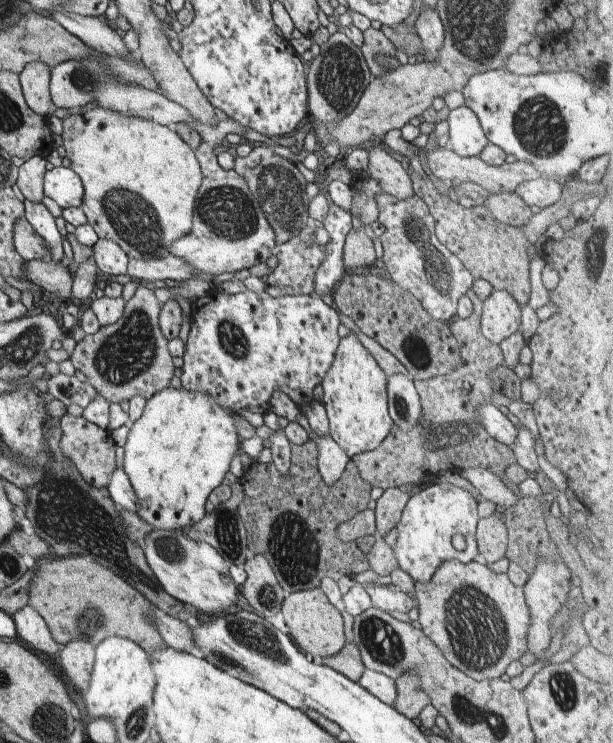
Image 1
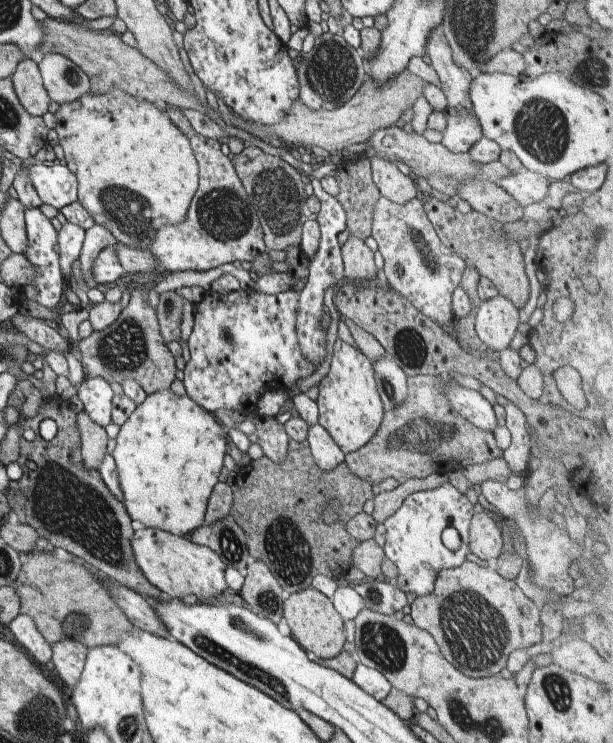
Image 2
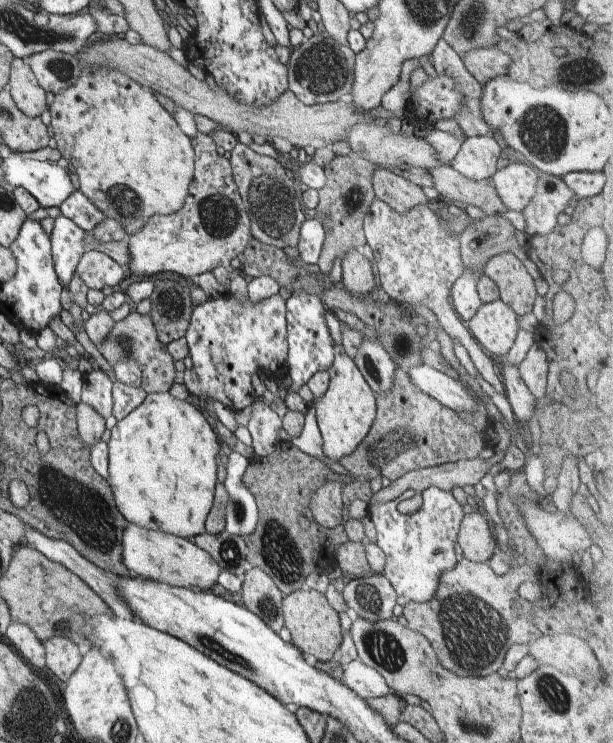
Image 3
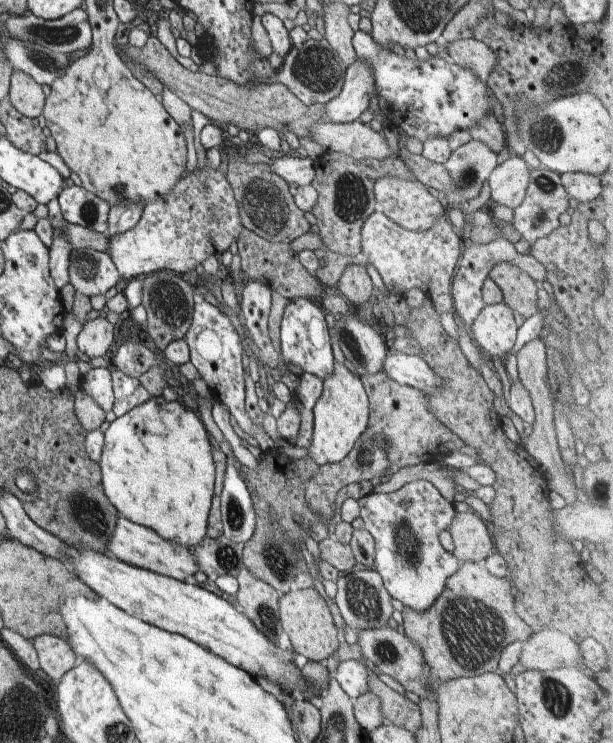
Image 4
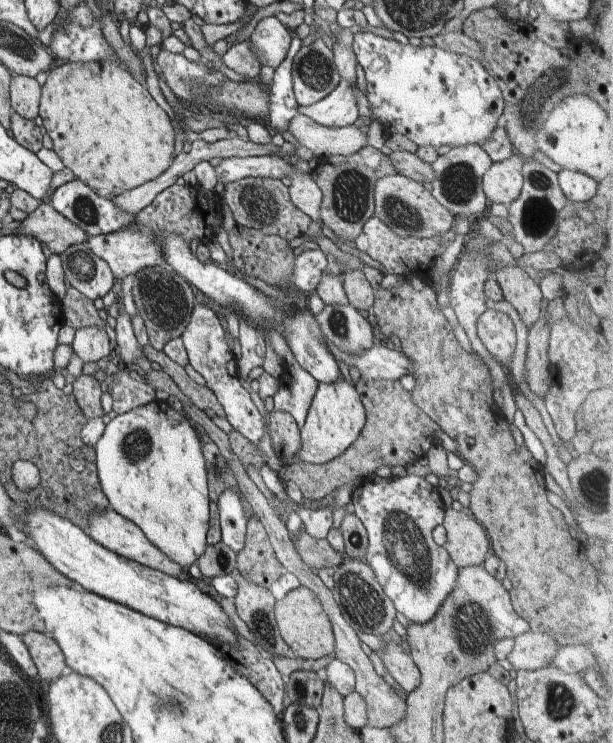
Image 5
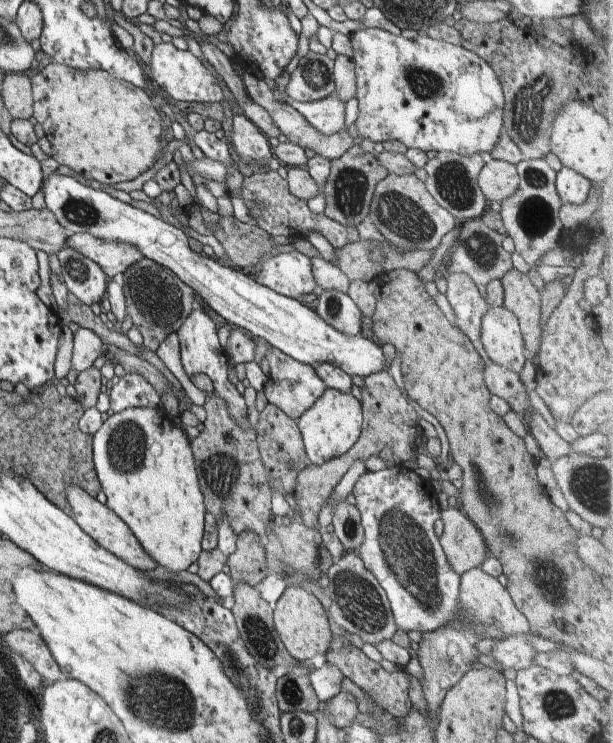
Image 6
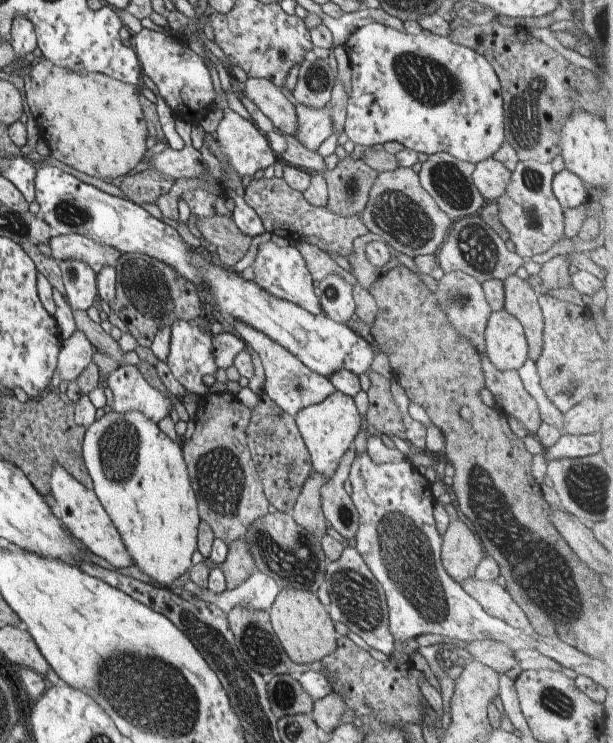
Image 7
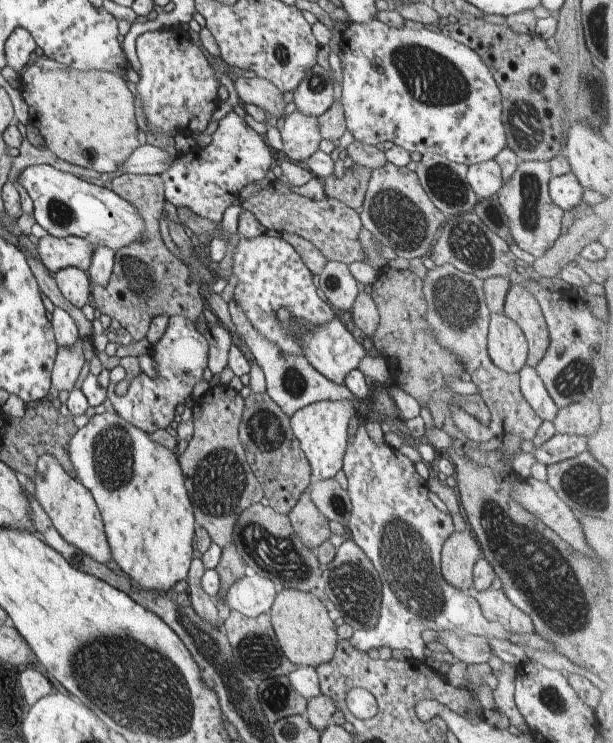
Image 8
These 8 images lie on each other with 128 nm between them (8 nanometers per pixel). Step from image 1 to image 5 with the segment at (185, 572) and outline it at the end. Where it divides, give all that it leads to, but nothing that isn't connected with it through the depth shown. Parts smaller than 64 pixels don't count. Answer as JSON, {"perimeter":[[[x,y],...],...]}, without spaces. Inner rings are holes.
{"perimeter":[[[112,508],[106,509],[106,512],[102,512],[102,514],[90,514],[88,516],[88,534],[94,539],[94,542],[128,560],[139,562],[141,565],[164,572],[164,574],[170,576],[181,578],[185,573],[185,569],[178,566],[174,560],[170,560],[170,557],[166,556],[166,554],[160,552],[134,522],[124,518]]]}

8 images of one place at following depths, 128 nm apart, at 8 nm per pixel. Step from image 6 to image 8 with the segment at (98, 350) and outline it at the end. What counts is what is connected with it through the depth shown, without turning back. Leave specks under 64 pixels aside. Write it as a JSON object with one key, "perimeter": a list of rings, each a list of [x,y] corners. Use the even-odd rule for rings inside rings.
{"perimeter":[[[80,337],[74,346],[57,347],[57,355],[51,372],[51,386],[62,394],[69,393],[74,388],[85,361],[83,339]]]}

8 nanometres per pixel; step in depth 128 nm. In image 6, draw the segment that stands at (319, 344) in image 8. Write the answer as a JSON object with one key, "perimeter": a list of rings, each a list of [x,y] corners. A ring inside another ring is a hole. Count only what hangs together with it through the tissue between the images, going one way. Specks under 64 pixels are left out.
{"perimeter":[[[52,173],[43,183],[43,186],[42,192],[44,192],[46,206],[56,216],[57,224],[65,228],[68,237],[76,233],[90,233],[94,238],[100,238],[100,240],[114,240],[114,242],[132,244],[142,252],[143,256],[174,272],[183,283],[190,286],[196,294],[200,294],[202,300],[214,312],[225,318],[228,324],[240,327],[256,340],[264,338],[266,342],[269,342],[270,345],[287,354],[290,358],[308,364],[311,367],[314,367],[314,364],[326,362],[338,366],[350,376],[358,374],[364,379],[371,374],[378,374],[378,372],[384,372],[390,368],[382,348],[372,340],[364,338],[362,335],[346,336],[346,334],[338,332],[330,324],[326,324],[316,314],[313,306],[274,292],[271,288],[261,285],[246,271],[237,271],[228,266],[222,266],[214,257],[210,258],[204,253],[194,252],[188,242],[189,236],[166,220],[159,219],[150,213],[113,198],[102,189],[96,190],[76,177],[60,176],[60,174]]]}

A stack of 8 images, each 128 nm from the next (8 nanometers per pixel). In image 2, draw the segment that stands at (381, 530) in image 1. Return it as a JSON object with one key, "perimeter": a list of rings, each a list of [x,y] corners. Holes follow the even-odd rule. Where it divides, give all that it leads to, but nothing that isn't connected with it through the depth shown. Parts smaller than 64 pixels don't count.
{"perimeter":[[[432,473],[423,479],[412,479],[400,483],[397,488],[391,491],[383,491],[373,498],[374,510],[372,518],[377,524],[384,524],[386,518],[392,516],[402,503],[406,500],[409,494],[434,489],[444,482],[449,482],[447,474]]]}

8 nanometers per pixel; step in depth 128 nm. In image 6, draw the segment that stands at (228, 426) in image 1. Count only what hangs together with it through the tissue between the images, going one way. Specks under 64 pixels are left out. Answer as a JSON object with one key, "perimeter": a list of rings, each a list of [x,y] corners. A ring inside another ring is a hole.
{"perimeter":[[[130,407],[114,413],[102,423],[92,439],[94,468],[100,482],[102,500],[130,528],[144,552],[156,564],[170,570],[182,572],[196,562],[202,550],[206,506],[194,466],[191,441],[183,427],[177,427],[171,416],[162,408]]]}

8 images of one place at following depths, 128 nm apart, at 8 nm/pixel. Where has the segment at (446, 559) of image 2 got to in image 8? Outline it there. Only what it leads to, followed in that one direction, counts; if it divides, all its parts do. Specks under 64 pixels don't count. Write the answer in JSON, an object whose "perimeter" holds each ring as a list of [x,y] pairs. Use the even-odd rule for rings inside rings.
{"perimeter":[[[359,424],[356,434],[354,434],[354,440],[348,444],[345,457],[343,458],[343,471],[348,480],[348,494],[350,495],[352,516],[350,517],[350,524],[348,528],[350,529],[350,536],[352,536],[353,541],[364,551],[364,554],[368,556],[368,560],[372,561],[376,572],[380,572],[381,583],[384,584],[382,588],[382,600],[380,609],[380,618],[378,618],[378,624],[370,630],[355,630],[352,636],[350,636],[350,644],[360,650],[360,652],[368,652],[372,648],[392,648],[395,652],[399,650],[404,650],[408,648],[410,652],[411,659],[424,662],[426,657],[424,656],[425,643],[422,639],[422,632],[424,630],[432,629],[437,630],[437,632],[454,632],[455,635],[464,637],[468,635],[481,635],[484,637],[488,635],[489,638],[506,638],[508,636],[508,630],[500,622],[490,622],[483,614],[479,602],[472,598],[467,591],[460,591],[458,588],[451,587],[450,584],[446,582],[443,578],[441,572],[441,550],[446,539],[454,532],[454,524],[452,523],[452,516],[450,513],[441,512],[432,504],[430,498],[428,498],[429,485],[428,480],[425,480],[416,471],[414,464],[406,457],[404,454],[400,453],[398,449],[392,448],[386,443],[376,445],[376,442],[368,436],[366,427],[364,424]]]}

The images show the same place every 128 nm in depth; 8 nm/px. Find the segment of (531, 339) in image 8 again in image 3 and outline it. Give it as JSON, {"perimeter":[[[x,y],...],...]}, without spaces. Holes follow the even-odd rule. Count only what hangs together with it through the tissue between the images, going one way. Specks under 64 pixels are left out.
{"perimeter":[[[515,252],[490,256],[482,271],[498,285],[501,299],[516,314],[532,312],[537,297],[534,279]]]}

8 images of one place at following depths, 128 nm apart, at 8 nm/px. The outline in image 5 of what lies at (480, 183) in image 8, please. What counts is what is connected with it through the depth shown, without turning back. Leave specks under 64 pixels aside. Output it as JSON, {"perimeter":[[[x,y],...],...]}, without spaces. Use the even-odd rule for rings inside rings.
{"perimeter":[[[515,153],[500,162],[493,162],[482,177],[482,188],[489,204],[509,205],[521,193],[525,159]]]}

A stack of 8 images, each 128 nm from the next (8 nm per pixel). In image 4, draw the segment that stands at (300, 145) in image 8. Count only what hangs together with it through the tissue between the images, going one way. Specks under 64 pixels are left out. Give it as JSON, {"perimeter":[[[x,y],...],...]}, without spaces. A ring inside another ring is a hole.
{"perimeter":[[[356,58],[347,66],[340,92],[334,100],[326,103],[325,121],[332,123],[356,121],[360,114],[368,110],[372,95],[378,96],[372,70],[360,58]]]}

